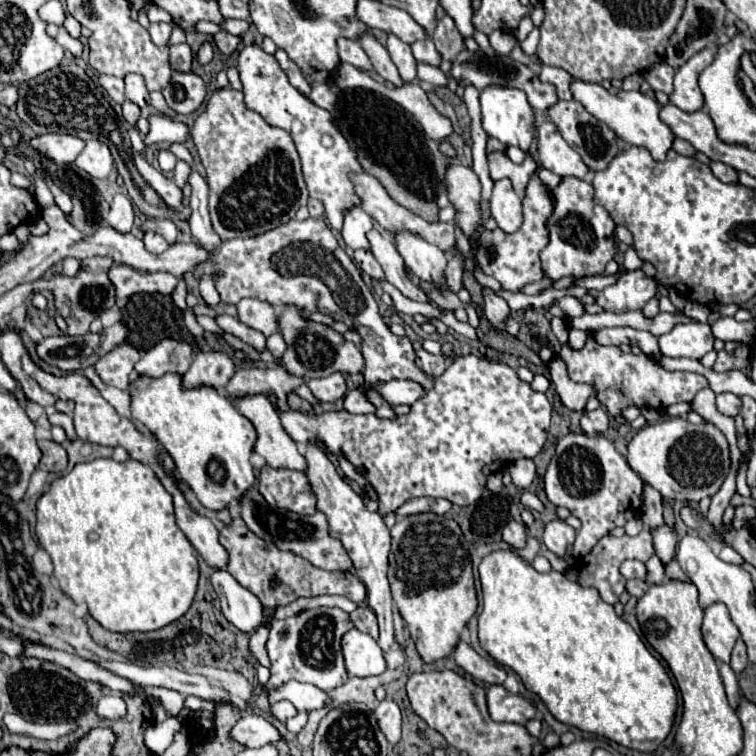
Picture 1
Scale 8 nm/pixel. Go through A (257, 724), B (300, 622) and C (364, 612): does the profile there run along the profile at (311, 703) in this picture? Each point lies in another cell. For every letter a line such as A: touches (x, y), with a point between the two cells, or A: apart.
A: apart
B: touches (300, 681)
C: apart

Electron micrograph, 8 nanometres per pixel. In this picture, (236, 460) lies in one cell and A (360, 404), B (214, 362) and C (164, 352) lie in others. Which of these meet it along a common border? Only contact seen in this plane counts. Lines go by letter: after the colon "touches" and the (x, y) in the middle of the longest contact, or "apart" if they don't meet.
A: apart
B: touches (199, 387)
C: touches (158, 377)

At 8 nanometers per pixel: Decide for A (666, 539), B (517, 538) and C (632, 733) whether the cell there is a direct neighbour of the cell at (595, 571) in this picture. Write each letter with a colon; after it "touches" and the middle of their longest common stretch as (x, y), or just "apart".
A: touches (652, 541)
B: apart
C: touches (589, 586)

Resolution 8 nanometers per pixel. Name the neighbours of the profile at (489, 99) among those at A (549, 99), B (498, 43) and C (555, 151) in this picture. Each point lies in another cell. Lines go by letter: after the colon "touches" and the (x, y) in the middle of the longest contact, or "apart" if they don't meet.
A: touches (514, 88)
B: apart
C: touches (536, 130)

